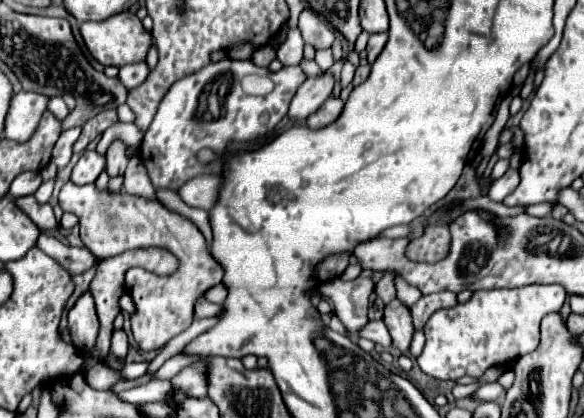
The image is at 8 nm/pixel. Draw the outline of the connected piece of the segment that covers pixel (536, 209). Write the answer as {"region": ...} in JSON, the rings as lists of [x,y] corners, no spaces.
{"region":[[[540,203],[540,204],[533,204],[528,205],[526,207],[526,214],[534,217],[545,217],[551,214],[554,208],[553,204],[550,203]]]}

